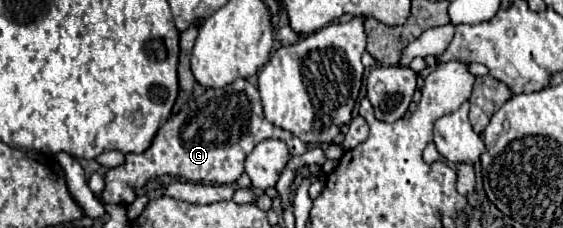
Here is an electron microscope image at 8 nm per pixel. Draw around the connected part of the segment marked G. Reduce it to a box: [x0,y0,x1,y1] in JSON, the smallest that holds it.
[103,80,279,204]

